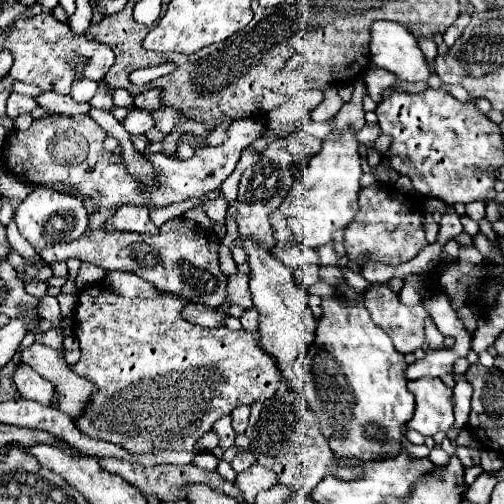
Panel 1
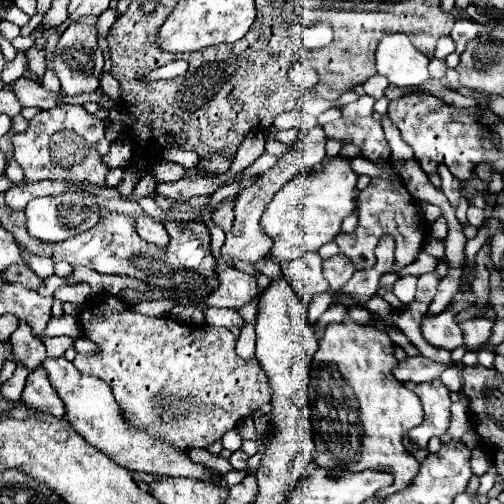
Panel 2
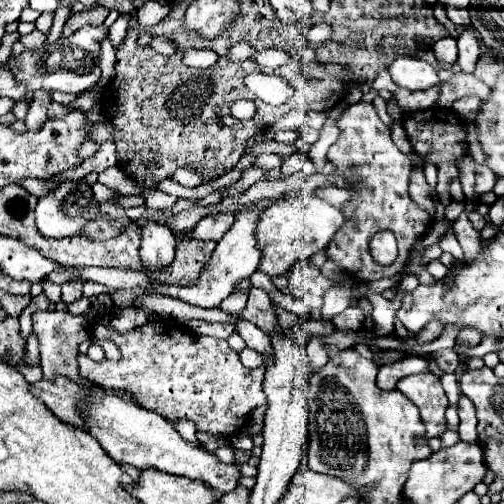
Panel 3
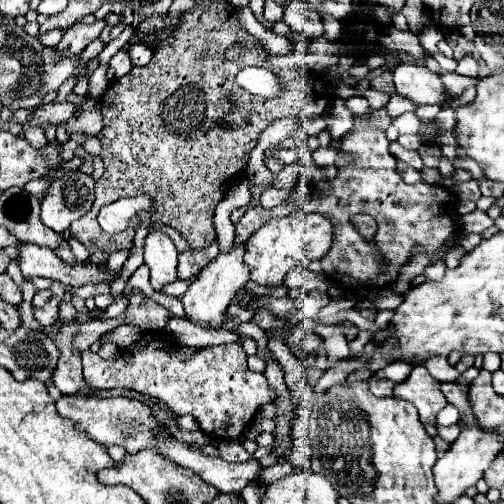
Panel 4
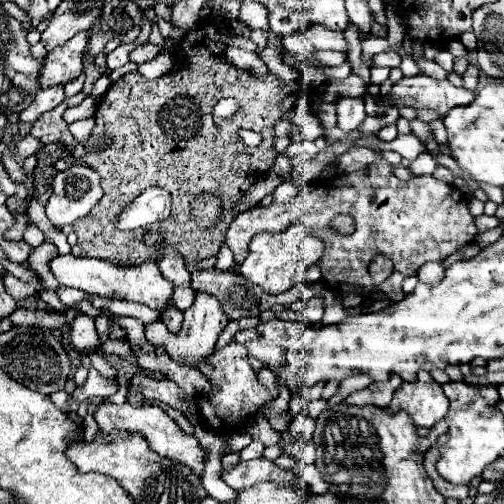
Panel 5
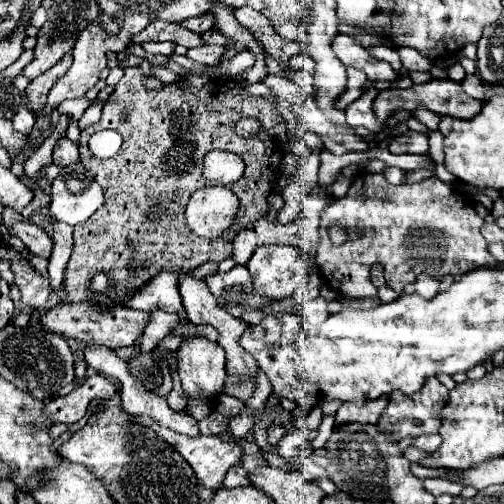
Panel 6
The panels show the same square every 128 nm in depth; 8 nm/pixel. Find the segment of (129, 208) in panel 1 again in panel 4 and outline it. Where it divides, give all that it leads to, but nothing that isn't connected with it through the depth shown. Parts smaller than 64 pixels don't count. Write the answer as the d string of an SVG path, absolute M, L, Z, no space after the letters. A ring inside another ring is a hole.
M150 232L144 244L144 264L150 268L150 284L154 290L162 290L166 284L176 282L176 258L178 250L164 232Z

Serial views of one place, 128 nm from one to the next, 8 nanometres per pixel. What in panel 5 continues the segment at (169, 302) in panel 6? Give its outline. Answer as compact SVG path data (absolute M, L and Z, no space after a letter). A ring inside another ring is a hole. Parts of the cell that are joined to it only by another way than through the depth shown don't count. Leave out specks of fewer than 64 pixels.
M66 254L66 256L56 256L50 262L50 268L54 276L58 278L60 286L72 286L88 294L100 294L100 296L118 298L118 300L132 300L156 310L164 310L168 306L172 298L172 290L174 290L172 282L168 282L162 276L160 268L156 268L156 264L152 262L146 262L136 268L120 268L120 266L114 266L112 262L104 262L96 258L76 258L72 254Z

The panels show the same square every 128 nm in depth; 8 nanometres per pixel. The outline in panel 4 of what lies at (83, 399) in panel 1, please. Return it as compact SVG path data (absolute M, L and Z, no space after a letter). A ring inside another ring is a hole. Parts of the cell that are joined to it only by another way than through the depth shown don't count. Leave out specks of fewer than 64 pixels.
M166 430L162 432L162 436L160 436L158 440L160 440L160 442L158 442L158 448L156 448L156 450L158 450L160 454L164 454L164 456L168 456L172 462L176 462L176 464L180 464L180 466L192 470L192 472L198 474L202 480L206 480L208 484L212 484L214 488L218 488L218 492L240 494L248 484L258 482L258 478L260 478L262 466L260 466L260 462L258 462L256 458L250 458L250 460L246 460L246 462L242 462L242 464L228 464L228 462L224 462L220 456L206 456L206 454L202 454L200 450L192 450L192 448L186 446L184 442L176 440L174 436L170 438Z

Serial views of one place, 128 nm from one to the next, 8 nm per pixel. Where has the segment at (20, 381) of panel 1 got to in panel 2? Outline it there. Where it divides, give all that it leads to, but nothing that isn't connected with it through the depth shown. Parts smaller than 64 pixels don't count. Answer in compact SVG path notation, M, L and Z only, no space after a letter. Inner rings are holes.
M36 368L28 378L26 378L26 386L22 392L22 402L26 402L28 406L42 410L46 414L52 416L64 416L64 402L60 400L58 392L54 390L54 386L50 384L48 372L44 368Z

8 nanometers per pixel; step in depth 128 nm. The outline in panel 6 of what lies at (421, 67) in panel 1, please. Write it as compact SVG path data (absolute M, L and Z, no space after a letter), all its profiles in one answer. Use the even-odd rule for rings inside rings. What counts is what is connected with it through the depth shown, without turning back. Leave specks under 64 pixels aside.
M434 78L434 80L426 82L426 84L418 84L418 86L412 86L412 88L396 88L396 90L390 92L390 94L378 96L378 98L376 98L376 110L374 110L374 112L376 112L376 118L378 118L382 124L384 124L384 122L390 118L390 114L392 114L392 110L390 110L392 106L390 106L390 104L394 104L396 108L408 110L408 112L416 110L418 106L424 106L424 108L440 114L440 116L448 114L448 116L454 116L454 118L460 118L460 120L470 120L470 118L474 118L474 116L482 110L482 106L484 106L484 102L478 102L478 100L470 98L470 96L462 90L462 86L460 86L458 82L454 82L454 80L450 80L450 78Z

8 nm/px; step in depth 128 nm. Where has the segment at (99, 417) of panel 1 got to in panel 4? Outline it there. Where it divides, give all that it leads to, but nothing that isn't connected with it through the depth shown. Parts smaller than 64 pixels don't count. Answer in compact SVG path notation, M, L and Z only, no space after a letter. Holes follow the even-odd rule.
M146 334L140 342L122 350L120 360L102 360L90 350L82 352L82 366L84 380L92 384L92 388L106 390L122 386L154 396L166 402L178 416L192 414L202 432L222 440L236 440L256 410L276 398L266 376L248 370L246 358L242 344L224 344L204 348L190 360L180 360L166 340Z

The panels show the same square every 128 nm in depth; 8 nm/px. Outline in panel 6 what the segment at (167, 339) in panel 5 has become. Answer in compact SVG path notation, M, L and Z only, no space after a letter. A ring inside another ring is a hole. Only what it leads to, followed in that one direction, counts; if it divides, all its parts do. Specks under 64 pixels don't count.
M192 336L178 348L178 374L188 398L210 400L224 392L226 370L224 350L202 338Z

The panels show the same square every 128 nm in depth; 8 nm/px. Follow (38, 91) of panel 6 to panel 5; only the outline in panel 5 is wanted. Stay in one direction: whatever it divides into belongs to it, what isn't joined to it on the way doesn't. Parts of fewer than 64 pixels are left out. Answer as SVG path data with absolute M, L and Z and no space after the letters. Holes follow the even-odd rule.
M88 32L76 34L68 44L54 48L48 52L42 68L40 68L40 88L50 88L58 84L66 84L82 74L82 52L88 44Z

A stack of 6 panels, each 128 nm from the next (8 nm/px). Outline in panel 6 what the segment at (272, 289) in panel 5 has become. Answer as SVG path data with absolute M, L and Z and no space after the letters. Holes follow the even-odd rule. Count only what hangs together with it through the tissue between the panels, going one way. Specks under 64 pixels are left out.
M258 246L256 252L252 254L250 262L246 264L246 268L252 276L254 294L266 296L272 300L282 300L282 298L294 296L298 286L304 284L306 276L308 276L304 256L294 246Z

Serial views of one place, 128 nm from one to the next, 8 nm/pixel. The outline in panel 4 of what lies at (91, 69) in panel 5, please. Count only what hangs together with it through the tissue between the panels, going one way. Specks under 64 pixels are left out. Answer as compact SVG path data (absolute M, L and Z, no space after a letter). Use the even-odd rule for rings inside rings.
M86 94L82 98L82 110L87 110L84 111L80 116L75 117L72 116L71 118L68 119L66 122L66 132L70 136L72 133L82 131L86 134L90 134L93 136L97 136L103 128L103 122L102 122L102 114L100 110L100 103L94 99L92 99L89 94Z

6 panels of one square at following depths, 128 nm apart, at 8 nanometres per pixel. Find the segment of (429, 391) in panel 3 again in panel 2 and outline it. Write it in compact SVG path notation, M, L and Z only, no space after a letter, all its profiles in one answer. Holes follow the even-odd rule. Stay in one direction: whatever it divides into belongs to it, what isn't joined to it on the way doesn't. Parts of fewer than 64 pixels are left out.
M440 380L420 384L406 382L404 386L410 388L422 400L424 406L424 422L418 428L412 428L408 438L418 448L426 448L430 438L440 438L450 426L450 394Z

